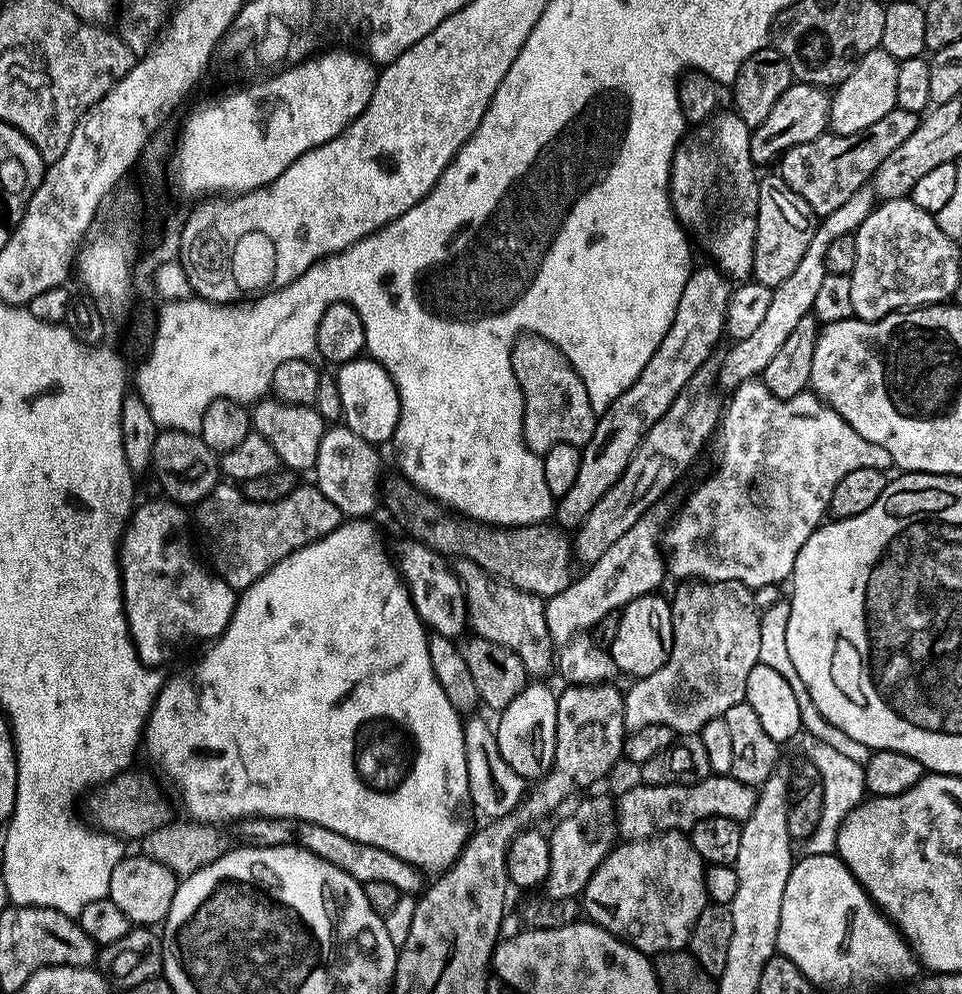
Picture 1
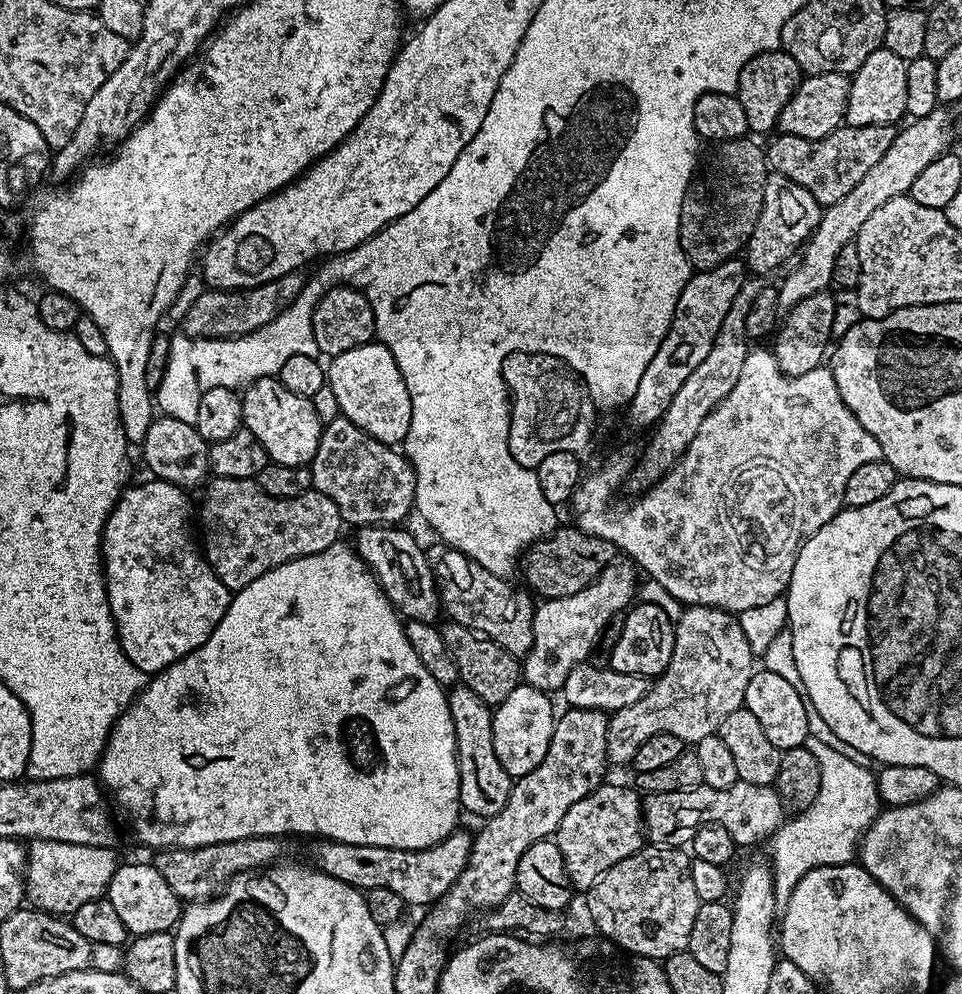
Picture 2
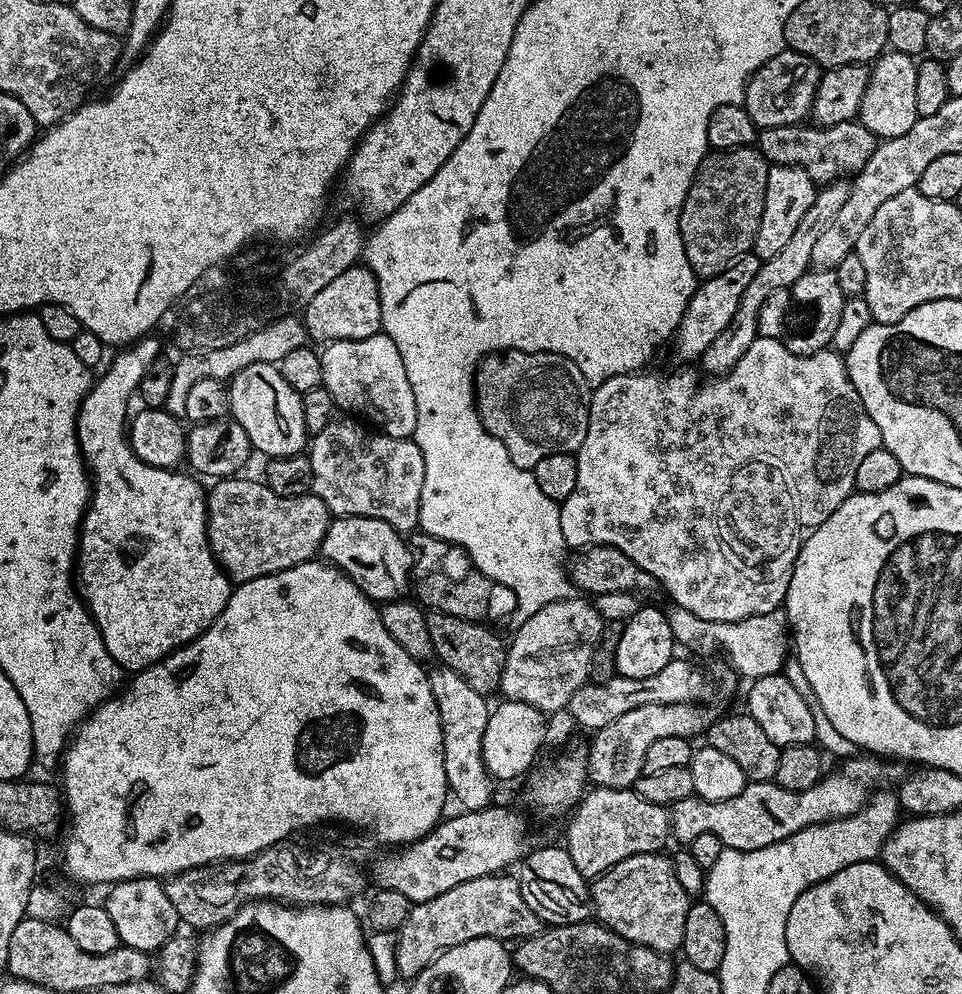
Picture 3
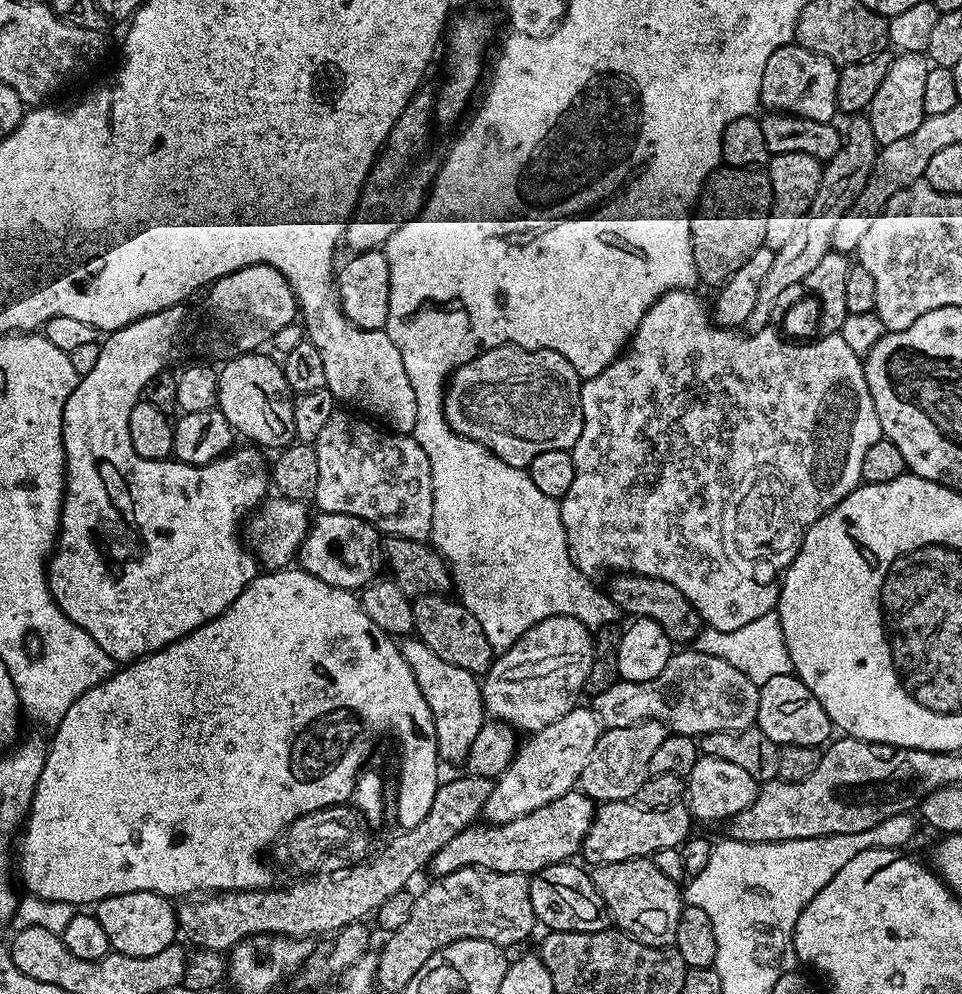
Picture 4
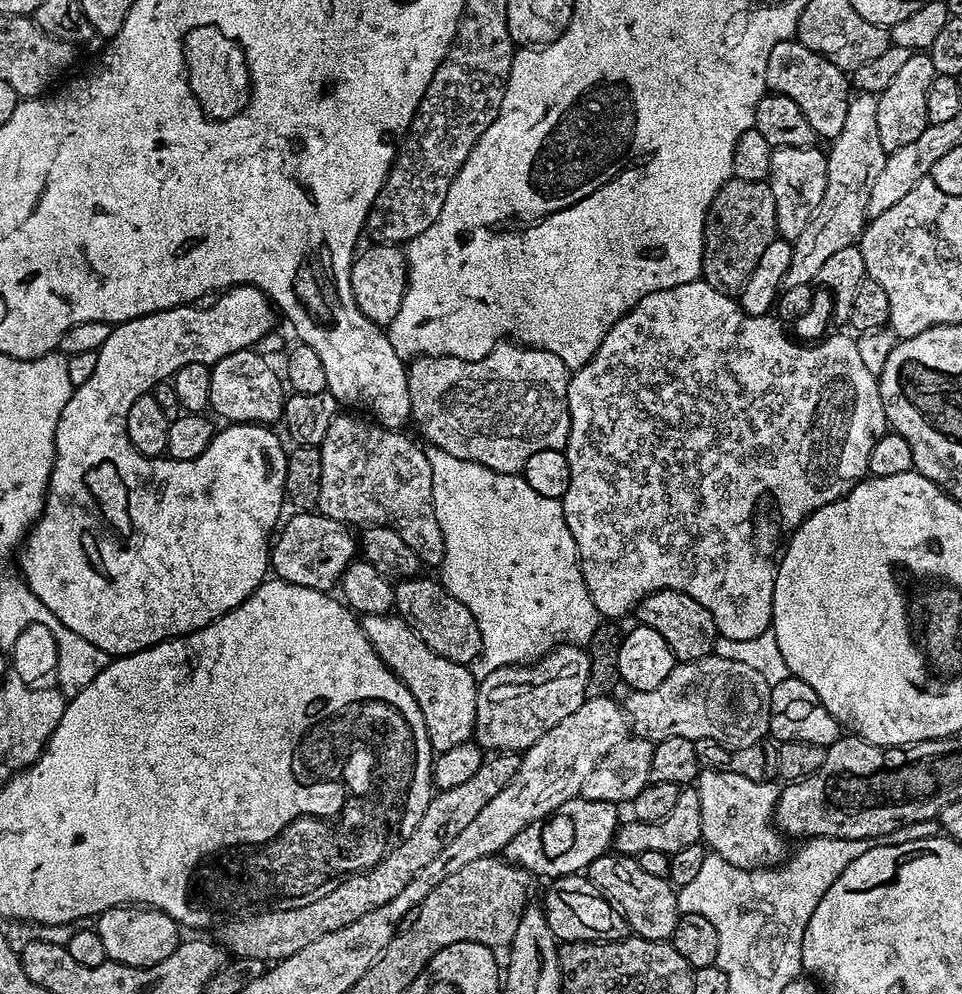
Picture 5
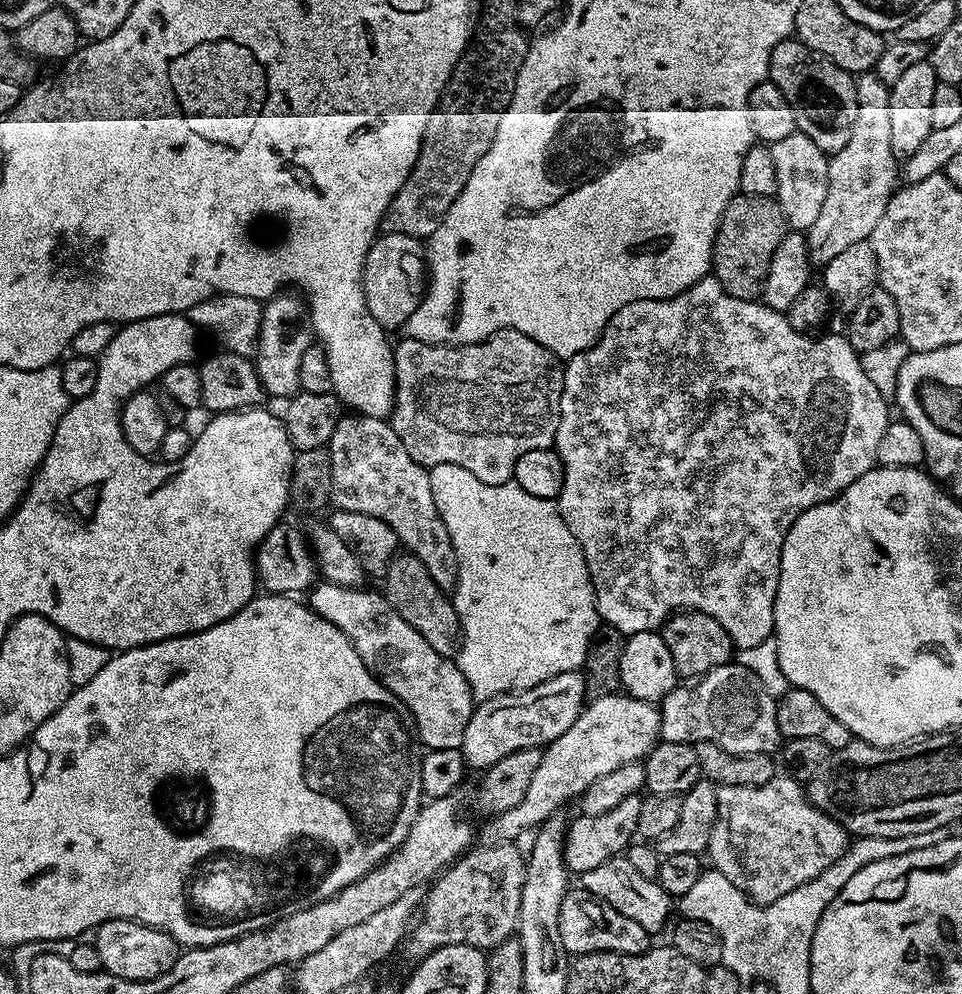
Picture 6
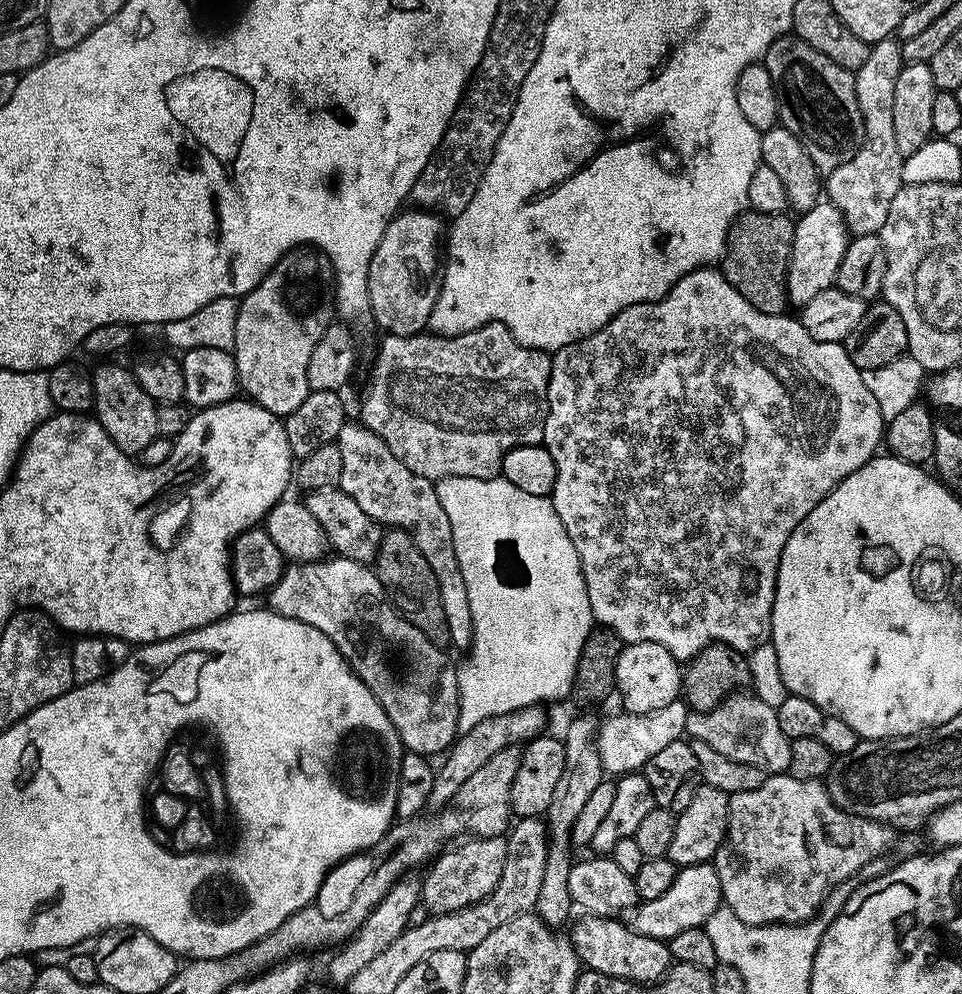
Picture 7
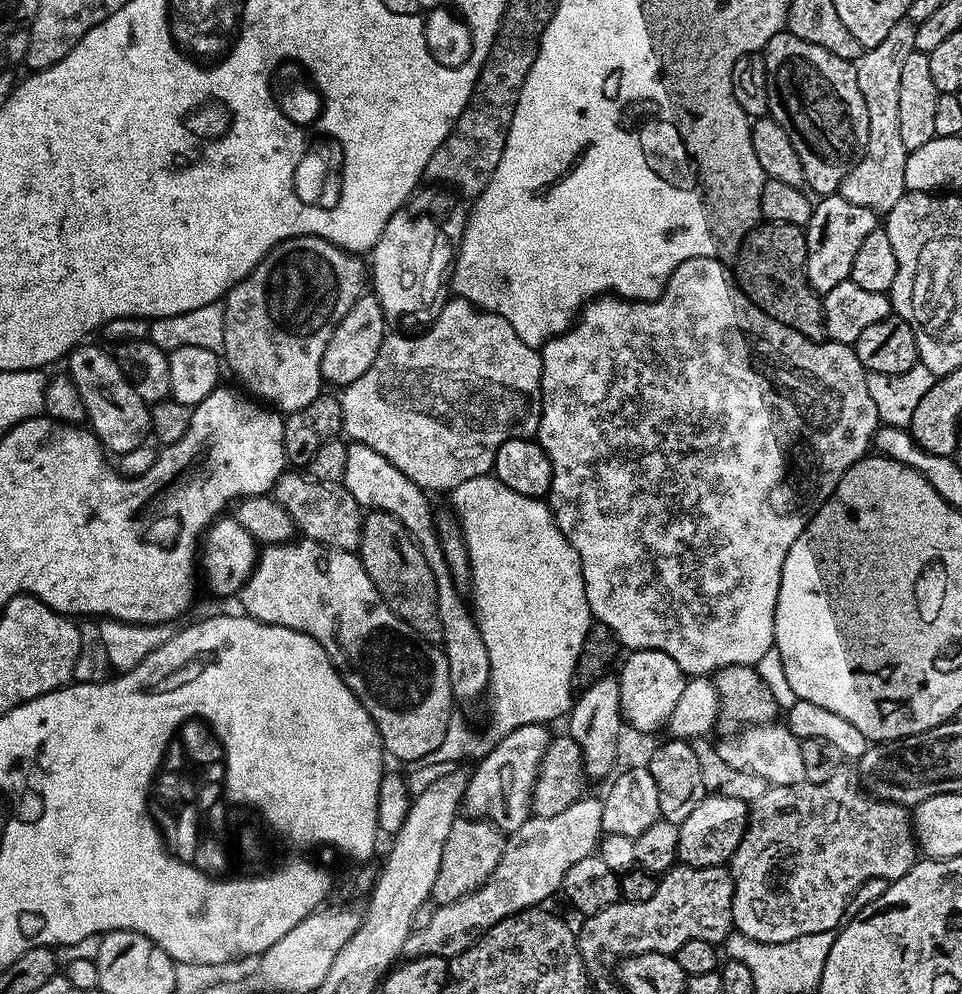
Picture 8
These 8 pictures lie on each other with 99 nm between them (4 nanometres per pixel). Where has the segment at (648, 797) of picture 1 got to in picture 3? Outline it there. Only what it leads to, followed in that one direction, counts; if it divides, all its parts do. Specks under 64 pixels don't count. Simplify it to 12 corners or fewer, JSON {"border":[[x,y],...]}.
{"border":[[872,754],[801,792],[749,782],[742,794],[670,808],[684,842],[718,834],[762,850],[864,809],[901,765]]}

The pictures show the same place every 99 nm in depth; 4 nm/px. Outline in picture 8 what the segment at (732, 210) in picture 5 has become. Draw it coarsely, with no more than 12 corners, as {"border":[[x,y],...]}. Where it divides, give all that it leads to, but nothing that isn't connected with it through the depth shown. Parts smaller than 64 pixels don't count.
{"border":[[757,223],[734,275],[770,318],[823,341],[805,229]]}

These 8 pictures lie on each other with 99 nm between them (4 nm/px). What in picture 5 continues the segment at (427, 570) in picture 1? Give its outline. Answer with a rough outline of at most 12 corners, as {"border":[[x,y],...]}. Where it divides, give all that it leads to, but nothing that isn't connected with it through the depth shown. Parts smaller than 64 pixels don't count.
{"border":[[300,510],[270,544],[275,579],[331,593],[358,556],[349,525]]}

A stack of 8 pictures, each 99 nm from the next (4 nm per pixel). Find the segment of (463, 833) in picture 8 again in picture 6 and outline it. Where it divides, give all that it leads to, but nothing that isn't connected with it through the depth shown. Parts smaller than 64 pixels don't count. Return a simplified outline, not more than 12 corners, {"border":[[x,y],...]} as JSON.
{"border":[[473,847],[427,889],[413,961],[520,923],[525,853]]}

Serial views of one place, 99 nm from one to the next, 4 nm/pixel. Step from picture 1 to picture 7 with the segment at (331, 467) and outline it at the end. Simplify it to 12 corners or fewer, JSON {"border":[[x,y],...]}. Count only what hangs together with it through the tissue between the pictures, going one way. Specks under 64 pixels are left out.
{"border":[[346,422],[339,487],[426,558],[451,647],[472,643],[470,597],[433,481]]}

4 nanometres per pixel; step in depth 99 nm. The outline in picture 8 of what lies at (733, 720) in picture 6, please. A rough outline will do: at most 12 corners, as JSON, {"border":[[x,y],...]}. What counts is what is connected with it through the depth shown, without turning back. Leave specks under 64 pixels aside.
{"border":[[787,723],[753,724],[715,745],[721,764],[770,786],[805,783]]}

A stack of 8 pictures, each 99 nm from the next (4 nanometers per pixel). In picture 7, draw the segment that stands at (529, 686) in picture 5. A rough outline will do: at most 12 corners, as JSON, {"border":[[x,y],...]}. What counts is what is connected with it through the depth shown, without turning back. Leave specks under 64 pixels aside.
{"border":[[540,706],[486,718],[461,733],[435,771],[443,808],[494,754],[545,731]]}

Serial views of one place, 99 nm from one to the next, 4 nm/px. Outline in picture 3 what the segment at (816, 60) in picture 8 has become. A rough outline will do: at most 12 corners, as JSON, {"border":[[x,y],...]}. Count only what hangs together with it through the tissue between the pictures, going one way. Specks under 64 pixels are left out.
{"border":[[801,52],[774,54],[743,106],[757,129],[799,124],[822,75]]}

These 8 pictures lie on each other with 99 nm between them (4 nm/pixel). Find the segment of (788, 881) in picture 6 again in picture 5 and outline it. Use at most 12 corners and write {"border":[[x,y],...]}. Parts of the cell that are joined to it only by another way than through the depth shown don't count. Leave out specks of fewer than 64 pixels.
{"border":[[701,767],[702,840],[739,868],[785,859],[781,785]]}

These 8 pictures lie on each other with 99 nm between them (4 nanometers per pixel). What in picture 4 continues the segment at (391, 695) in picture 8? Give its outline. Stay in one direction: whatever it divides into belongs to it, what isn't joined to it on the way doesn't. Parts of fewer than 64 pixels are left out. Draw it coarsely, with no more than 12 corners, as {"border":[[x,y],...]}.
{"border":[[426,642],[400,644],[436,719],[441,761],[463,765],[486,713],[481,681]]}

